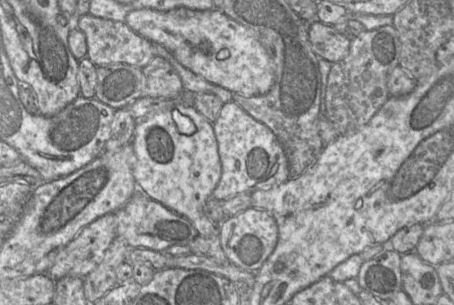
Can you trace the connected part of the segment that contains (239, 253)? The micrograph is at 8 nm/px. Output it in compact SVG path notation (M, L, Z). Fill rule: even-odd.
M250 206L232 217L225 217L218 225L218 235L230 263L246 271L257 272L276 247L278 226L269 212Z

